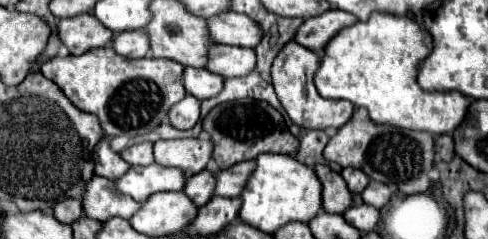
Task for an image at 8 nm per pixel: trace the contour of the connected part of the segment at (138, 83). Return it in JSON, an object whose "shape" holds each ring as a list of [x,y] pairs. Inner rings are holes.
{"shape":[[[93,48],[81,56],[51,58],[43,62],[43,76],[53,80],[63,94],[83,112],[99,118],[105,136],[143,136],[159,126],[167,110],[185,96],[181,84],[183,66],[175,60],[129,60],[111,48]]]}

